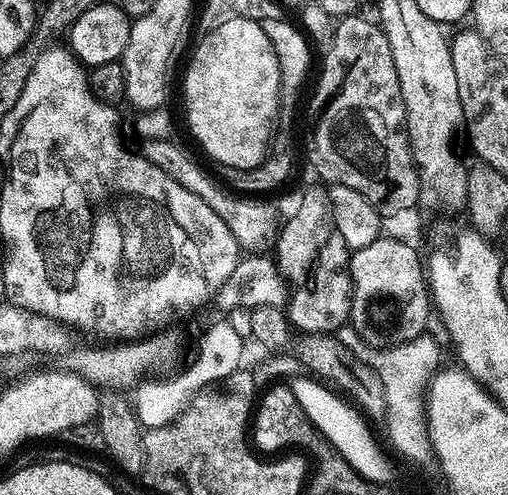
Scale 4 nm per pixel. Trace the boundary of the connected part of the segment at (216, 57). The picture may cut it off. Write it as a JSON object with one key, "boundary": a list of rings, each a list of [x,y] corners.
{"boundary":[[[246,17],[225,22],[212,33],[199,37],[200,45],[192,52],[192,61],[184,72],[184,108],[188,111],[188,124],[198,143],[212,160],[224,168],[256,168],[270,151],[270,141],[277,123],[279,100],[279,66],[262,30],[260,20]]]}

